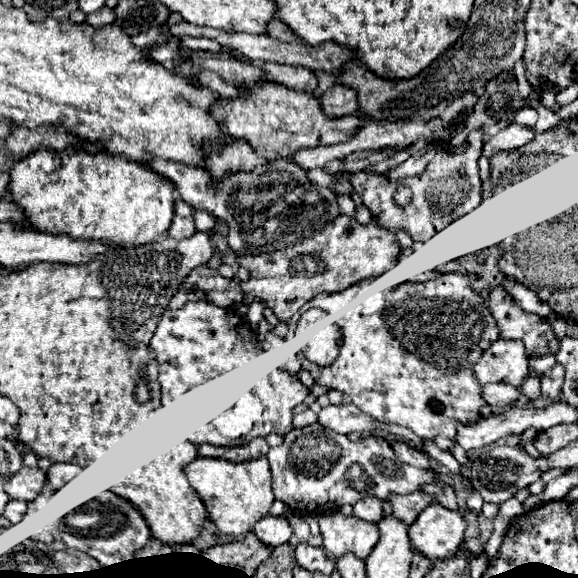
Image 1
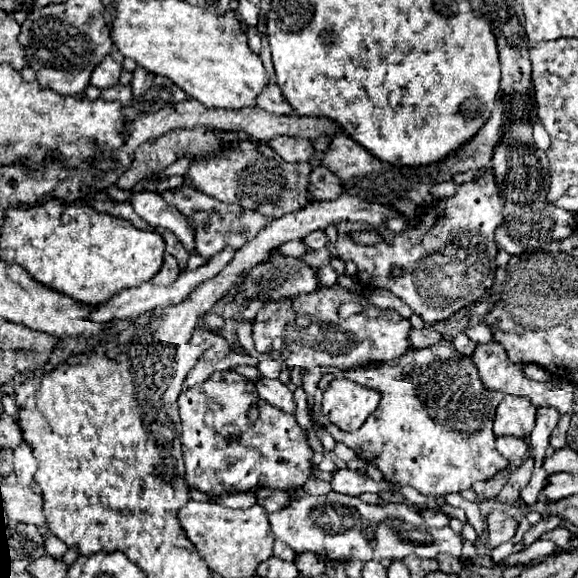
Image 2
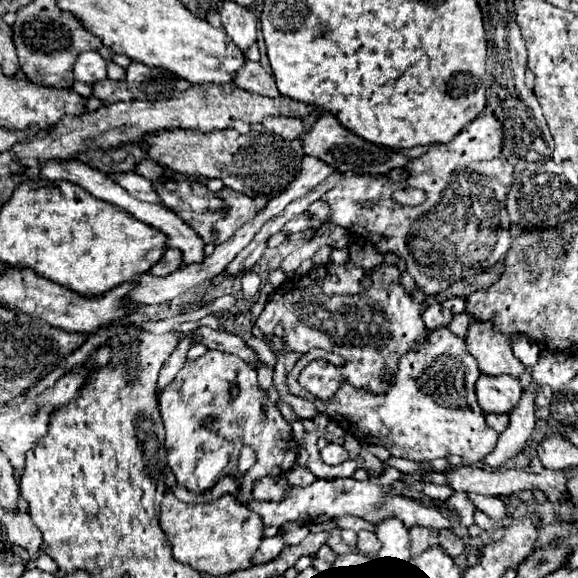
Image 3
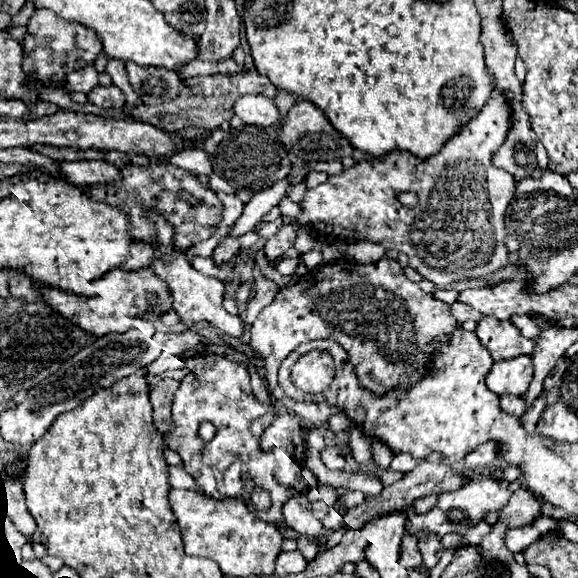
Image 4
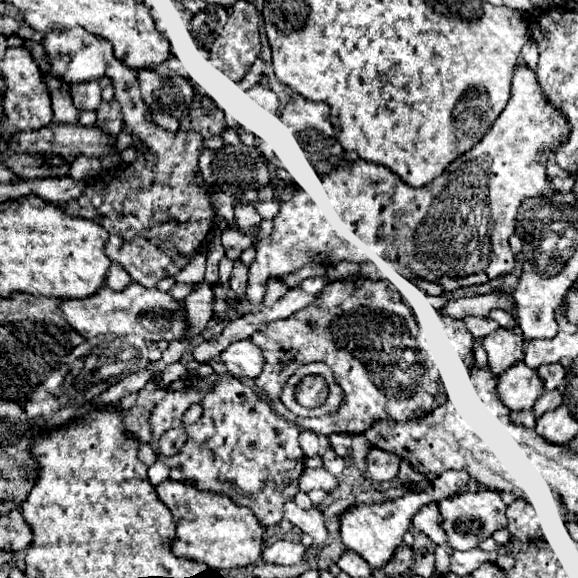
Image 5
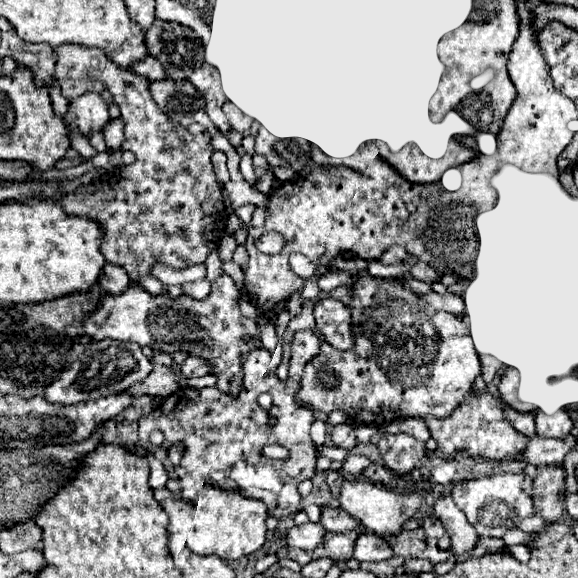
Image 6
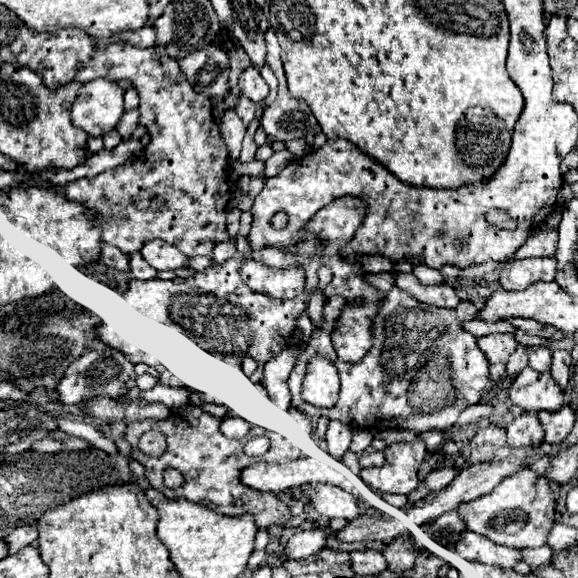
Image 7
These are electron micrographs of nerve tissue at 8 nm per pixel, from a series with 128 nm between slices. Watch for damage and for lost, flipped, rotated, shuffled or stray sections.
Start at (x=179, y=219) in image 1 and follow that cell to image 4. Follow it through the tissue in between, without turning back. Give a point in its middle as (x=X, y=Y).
(x=141, y=256)

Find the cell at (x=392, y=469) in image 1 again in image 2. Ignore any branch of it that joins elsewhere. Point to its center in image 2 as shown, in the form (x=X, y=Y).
(x=337, y=527)

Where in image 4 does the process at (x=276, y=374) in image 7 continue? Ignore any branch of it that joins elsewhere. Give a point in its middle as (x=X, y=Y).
(x=198, y=298)

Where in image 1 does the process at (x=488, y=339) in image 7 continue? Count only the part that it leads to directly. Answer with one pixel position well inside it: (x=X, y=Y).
(x=535, y=334)

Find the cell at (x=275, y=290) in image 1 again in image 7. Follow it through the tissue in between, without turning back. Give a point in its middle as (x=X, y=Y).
(x=421, y=372)

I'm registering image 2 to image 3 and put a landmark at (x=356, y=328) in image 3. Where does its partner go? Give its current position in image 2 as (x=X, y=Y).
(x=357, y=351)

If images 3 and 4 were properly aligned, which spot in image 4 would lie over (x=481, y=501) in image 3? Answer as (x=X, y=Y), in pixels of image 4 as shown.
(x=466, y=495)

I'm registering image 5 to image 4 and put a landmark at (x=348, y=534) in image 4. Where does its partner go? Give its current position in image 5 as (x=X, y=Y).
(x=334, y=522)

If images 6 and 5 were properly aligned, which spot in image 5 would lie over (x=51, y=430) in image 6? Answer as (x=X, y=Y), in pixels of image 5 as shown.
(x=50, y=424)

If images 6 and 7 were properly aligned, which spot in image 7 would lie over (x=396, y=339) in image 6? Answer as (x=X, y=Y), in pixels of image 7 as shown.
(x=400, y=338)

